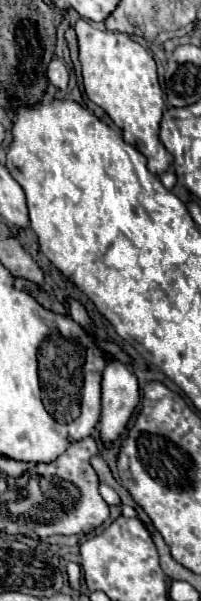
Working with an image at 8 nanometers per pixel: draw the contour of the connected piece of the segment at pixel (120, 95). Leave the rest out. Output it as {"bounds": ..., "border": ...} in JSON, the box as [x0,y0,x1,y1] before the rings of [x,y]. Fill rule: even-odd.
{"bounds":[75,19,173,175],"border":[[[83,19],[77,21],[75,33],[79,41],[79,61],[87,97],[113,119],[113,123],[123,131],[125,141],[147,157],[149,171],[161,175],[169,169],[173,157],[159,141],[159,121],[165,103],[153,57],[127,33],[111,33]]]}

